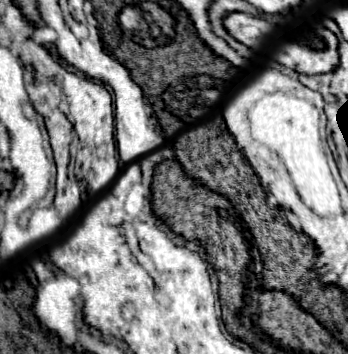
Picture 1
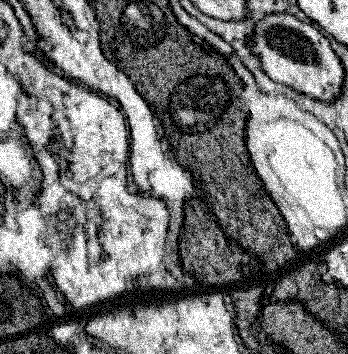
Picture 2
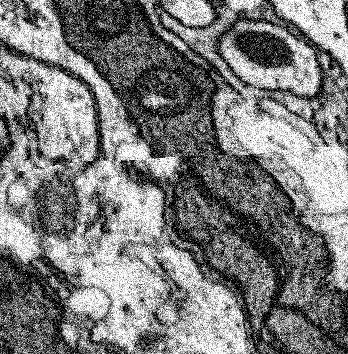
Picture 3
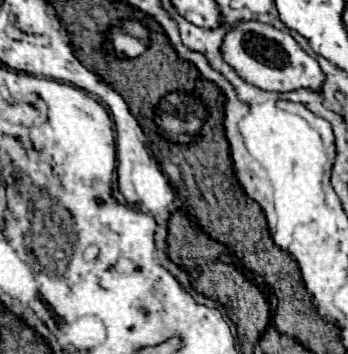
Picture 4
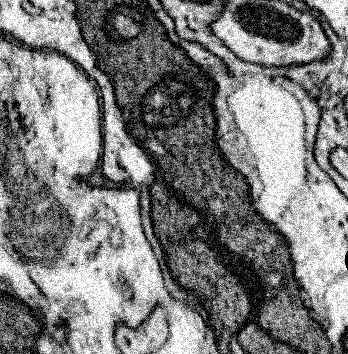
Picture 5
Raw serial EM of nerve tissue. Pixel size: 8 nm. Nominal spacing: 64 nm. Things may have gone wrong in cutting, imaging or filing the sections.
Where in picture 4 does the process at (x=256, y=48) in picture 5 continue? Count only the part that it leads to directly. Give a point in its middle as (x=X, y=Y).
(x=270, y=59)

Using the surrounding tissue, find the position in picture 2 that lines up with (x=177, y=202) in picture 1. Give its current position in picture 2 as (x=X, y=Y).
(x=213, y=255)

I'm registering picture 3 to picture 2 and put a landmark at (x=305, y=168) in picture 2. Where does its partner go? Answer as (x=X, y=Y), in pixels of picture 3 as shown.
(x=326, y=163)

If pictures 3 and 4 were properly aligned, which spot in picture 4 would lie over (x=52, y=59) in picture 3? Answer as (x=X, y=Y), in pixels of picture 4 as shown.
(x=65, y=76)

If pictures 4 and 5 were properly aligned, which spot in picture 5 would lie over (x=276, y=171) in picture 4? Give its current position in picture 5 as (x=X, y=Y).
(x=264, y=145)

